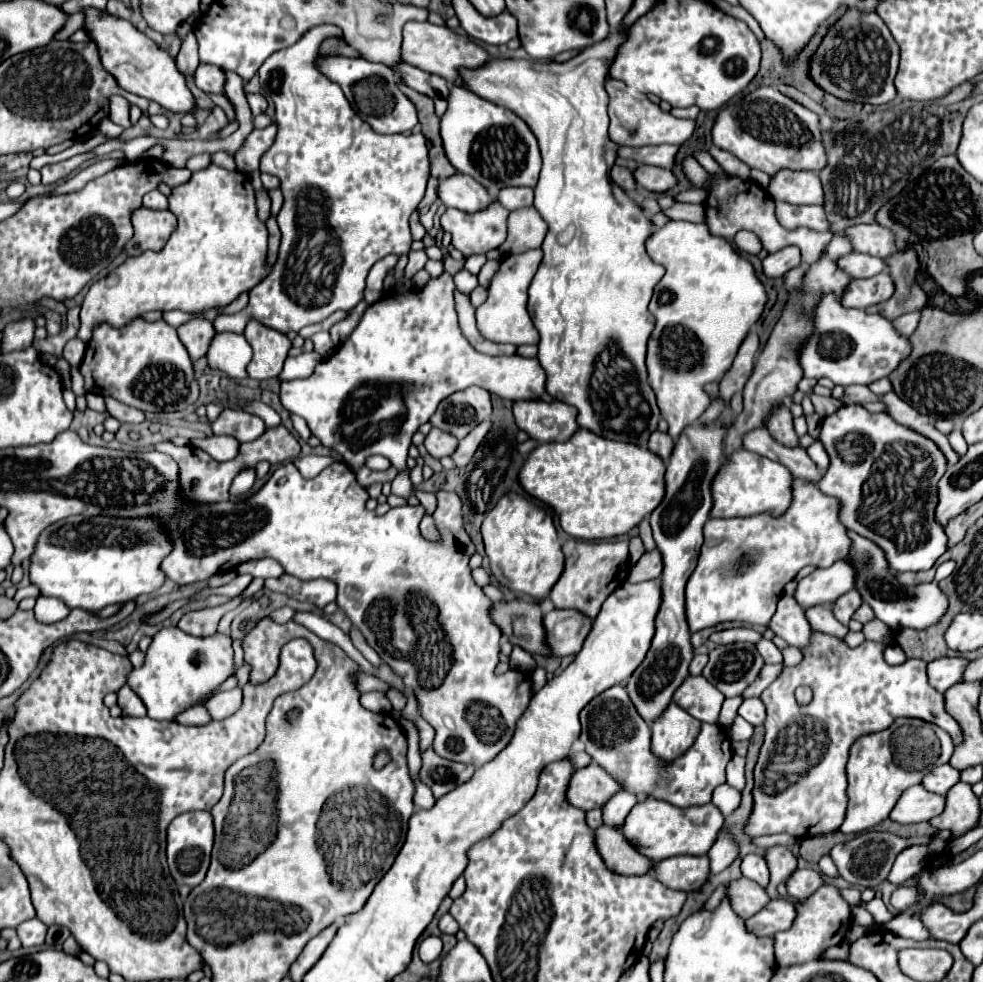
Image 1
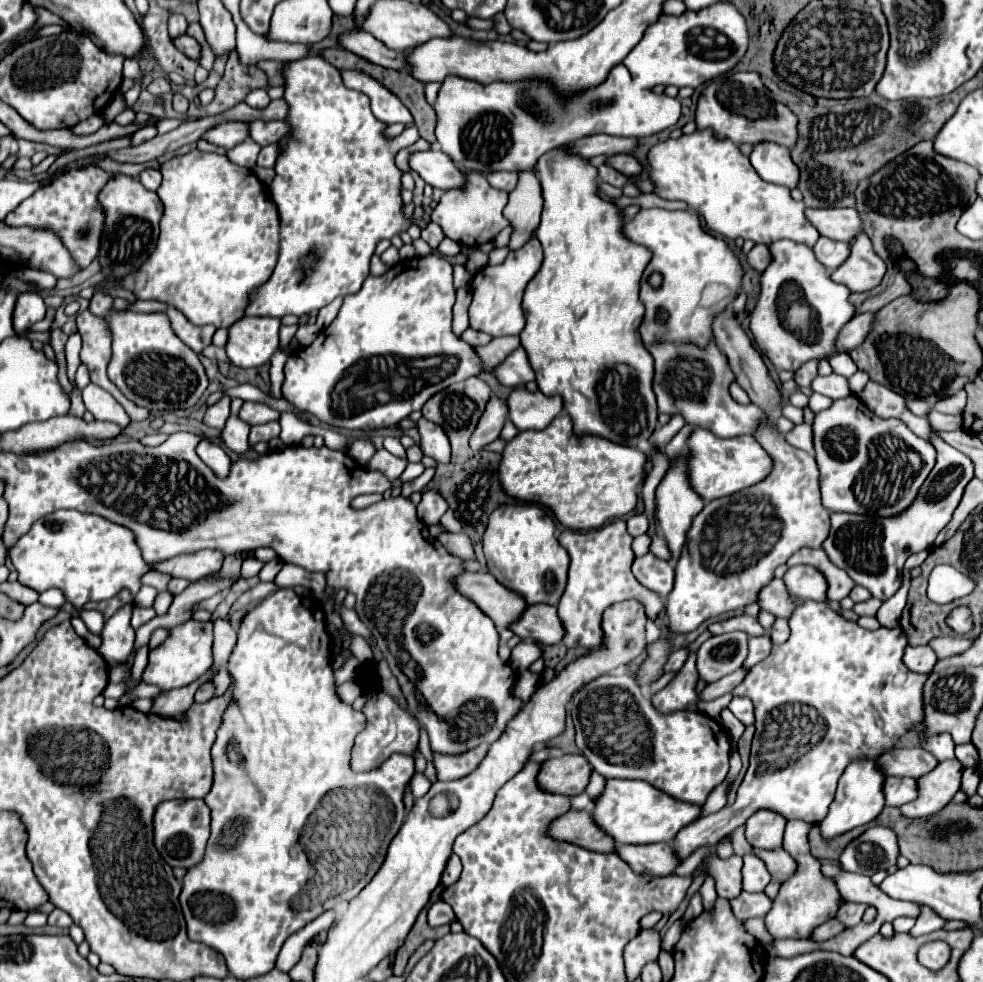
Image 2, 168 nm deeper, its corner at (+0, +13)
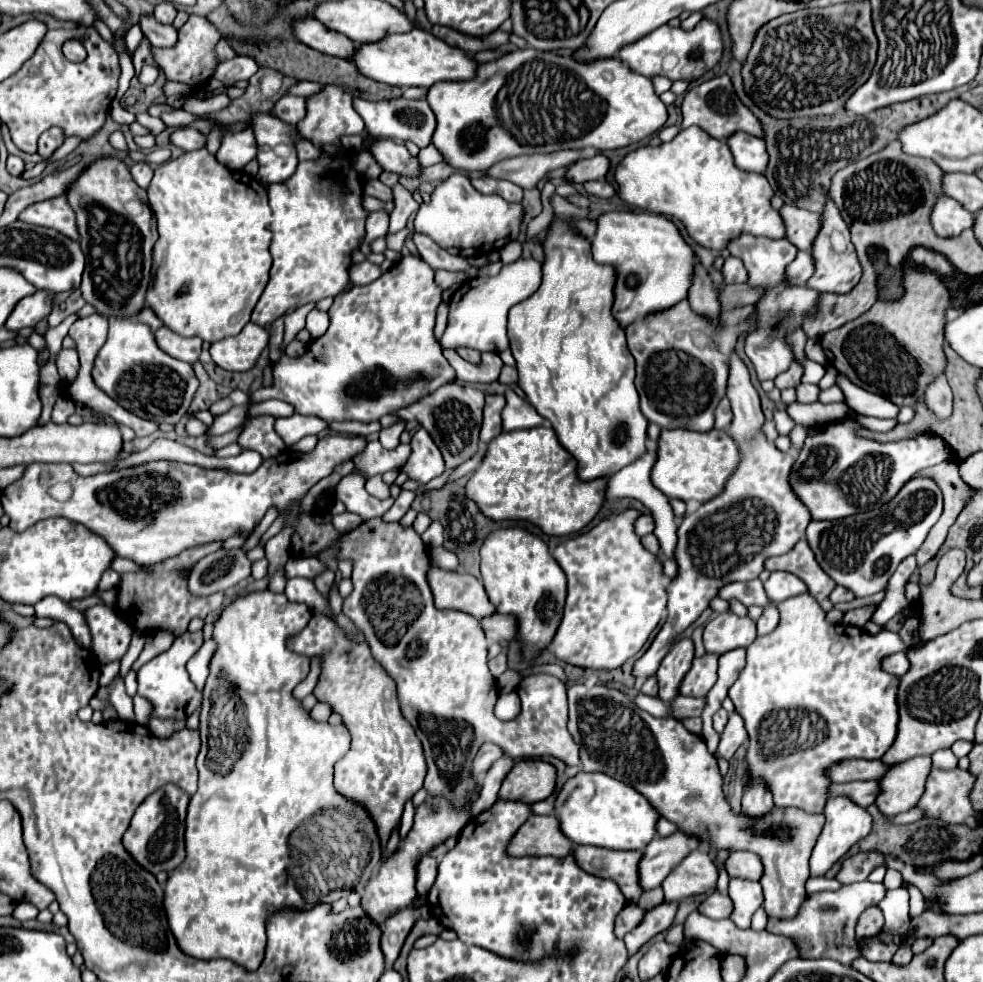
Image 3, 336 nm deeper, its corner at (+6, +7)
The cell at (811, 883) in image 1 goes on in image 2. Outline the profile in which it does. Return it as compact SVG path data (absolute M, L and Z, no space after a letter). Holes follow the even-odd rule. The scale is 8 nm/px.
M753 850L767 866L767 870L771 872L771 878L777 882L783 882L787 878L791 878L795 874L795 858L791 854L787 854L785 850L773 850L773 852L765 852L765 850Z

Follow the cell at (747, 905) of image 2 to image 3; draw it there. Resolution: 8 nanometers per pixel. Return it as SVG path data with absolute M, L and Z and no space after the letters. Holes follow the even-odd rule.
M713 892L697 906L697 912L705 914L707 918L717 918L717 920L719 918L729 918L729 914L733 912L733 904L731 904L729 896Z

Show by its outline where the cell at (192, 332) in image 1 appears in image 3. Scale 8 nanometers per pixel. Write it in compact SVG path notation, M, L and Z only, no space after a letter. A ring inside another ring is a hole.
M165 326L155 332L155 340L163 352L167 352L169 356L173 356L181 362L187 362L187 364L197 362L197 358L201 354L201 344L203 344L201 338L183 338Z

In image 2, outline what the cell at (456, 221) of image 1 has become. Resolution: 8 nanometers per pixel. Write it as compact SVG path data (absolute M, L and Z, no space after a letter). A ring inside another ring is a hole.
M469 172L471 178L463 190L449 190L443 194L439 204L435 206L431 220L437 222L445 236L467 246L479 246L483 242L491 242L509 222L503 218L503 208L507 204L507 192L495 190L481 172Z

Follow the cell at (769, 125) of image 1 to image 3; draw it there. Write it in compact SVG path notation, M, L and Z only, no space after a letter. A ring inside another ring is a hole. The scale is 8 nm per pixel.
M727 74L715 76L715 78L705 80L703 84L695 86L695 88L691 88L685 94L683 102L681 102L681 114L683 114L683 124L681 124L683 128L687 128L687 126L699 126L709 136L719 138L719 140L729 138L737 130L743 130L743 132L753 134L757 138L763 138L763 130L761 130L759 120L741 104L741 100L737 98L737 94L733 92L733 86L731 86L731 80L729 80Z

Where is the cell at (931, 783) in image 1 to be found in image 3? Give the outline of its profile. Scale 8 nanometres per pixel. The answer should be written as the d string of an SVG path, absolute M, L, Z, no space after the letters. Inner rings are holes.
M845 760L829 768L827 778L831 782L853 782L853 780L879 780L889 766L879 760Z

